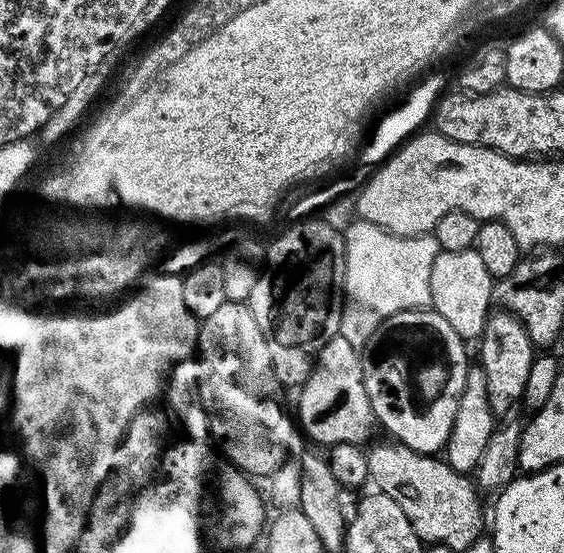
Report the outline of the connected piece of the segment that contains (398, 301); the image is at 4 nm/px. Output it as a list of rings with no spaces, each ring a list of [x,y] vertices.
[[[354,220],[343,230],[343,243],[347,249],[345,280],[343,281],[343,315],[338,337],[360,348],[371,341],[373,332],[389,316],[402,310],[421,310],[431,306],[429,272],[433,272],[433,260],[439,255],[439,242],[431,234],[418,234],[415,238],[402,238],[375,226],[371,222]]]

